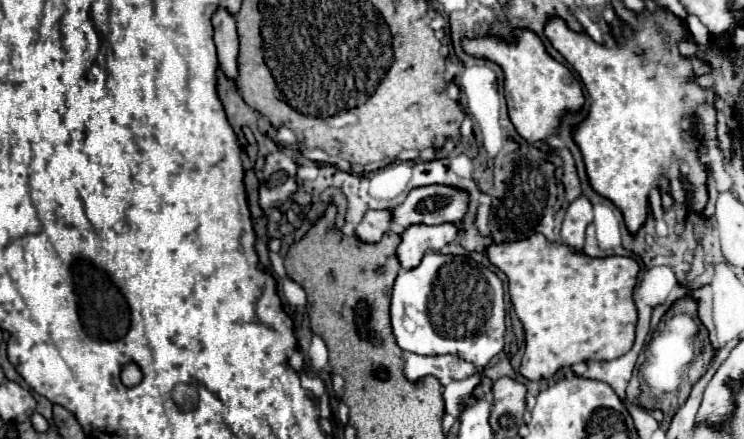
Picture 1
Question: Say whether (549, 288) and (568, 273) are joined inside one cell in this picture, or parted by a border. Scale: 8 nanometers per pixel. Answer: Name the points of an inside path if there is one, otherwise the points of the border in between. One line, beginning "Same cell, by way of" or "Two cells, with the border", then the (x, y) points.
Same cell, by way of (559, 278)

